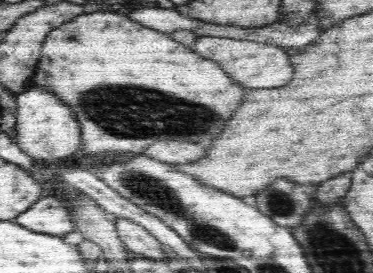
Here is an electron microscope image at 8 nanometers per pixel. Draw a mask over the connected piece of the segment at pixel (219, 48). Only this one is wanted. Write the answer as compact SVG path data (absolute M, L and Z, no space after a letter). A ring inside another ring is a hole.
M204 36L196 37L196 43L191 49L194 49L198 55L204 55L204 59L212 59L212 61L220 64L220 67L224 68L224 72L228 72L232 79L242 86L252 87L252 89L282 87L294 77L294 71L290 65L290 56L286 54L284 48L278 47L278 45Z

